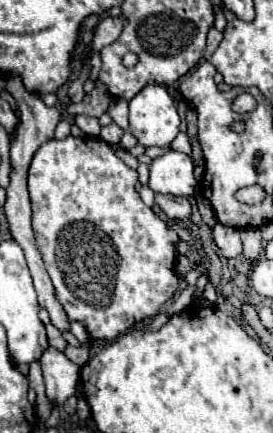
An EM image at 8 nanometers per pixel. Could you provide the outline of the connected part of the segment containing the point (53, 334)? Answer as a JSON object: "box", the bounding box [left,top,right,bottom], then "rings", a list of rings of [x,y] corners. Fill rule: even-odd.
{"box":[47,324,65,352],"rings":[[[49,324],[47,326],[47,338],[49,338],[49,344],[53,346],[53,348],[57,348],[57,350],[61,350],[61,352],[65,352],[65,340],[61,338],[61,332],[53,326],[53,324]]]}

